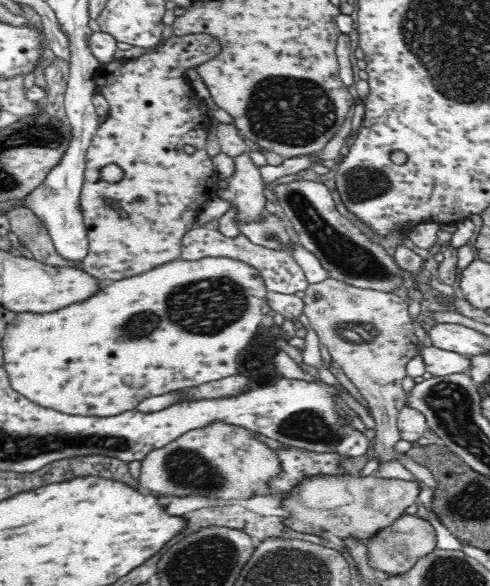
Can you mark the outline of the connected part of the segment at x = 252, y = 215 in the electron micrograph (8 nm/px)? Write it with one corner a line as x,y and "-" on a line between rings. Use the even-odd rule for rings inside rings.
249,150
241,153
234,158
235,171
231,177
227,179
228,186
225,189
220,189
218,197
231,202
231,208
237,207
235,223
239,220
243,222
256,222
261,218
264,218
265,211
265,198
264,181
260,174
260,168
249,156

